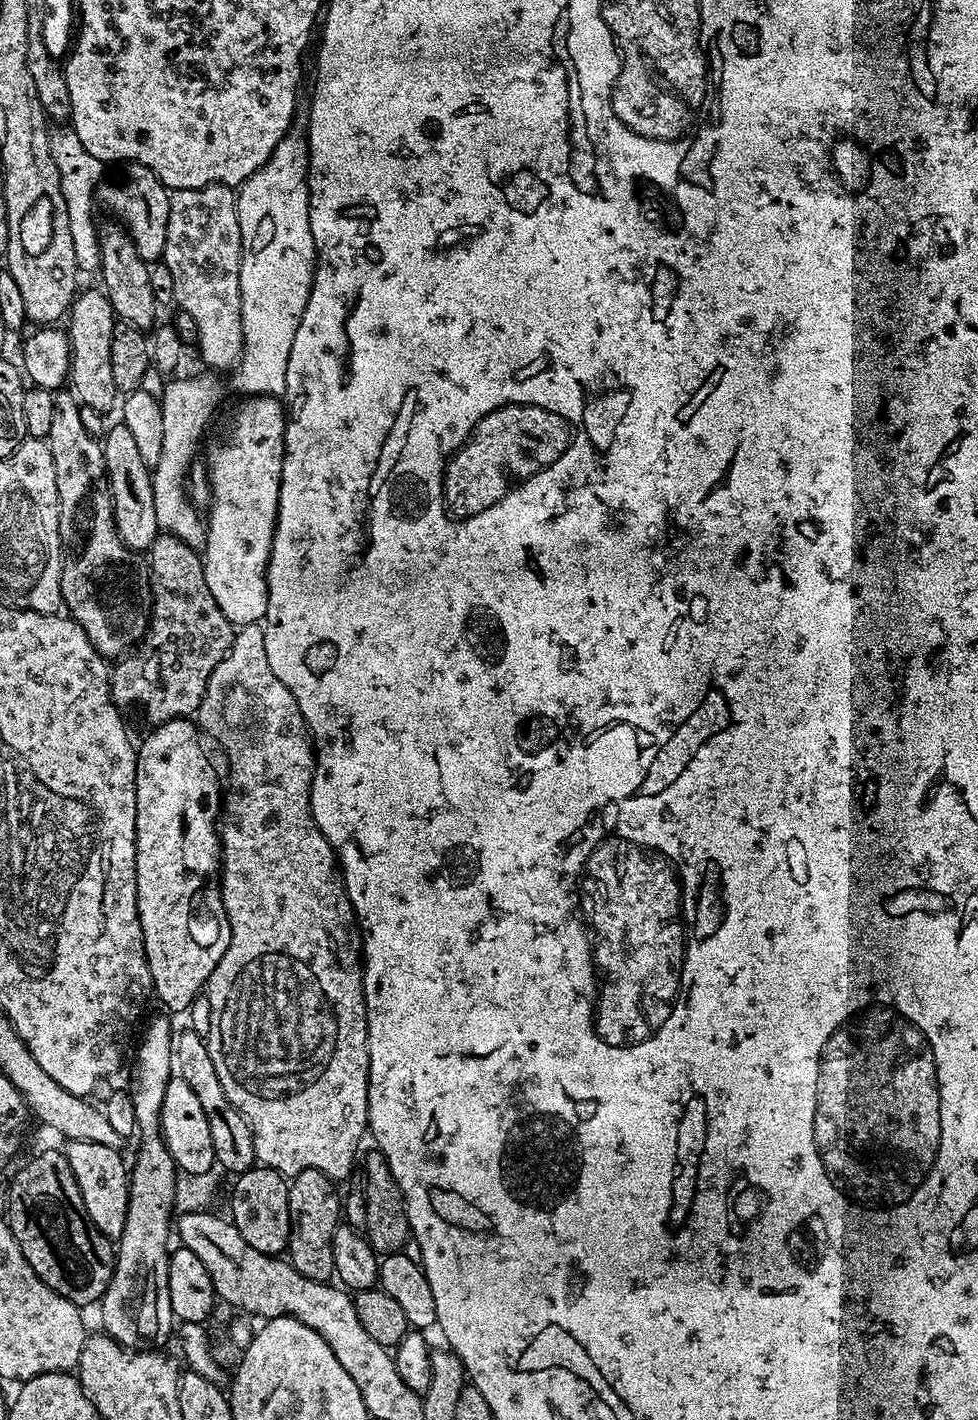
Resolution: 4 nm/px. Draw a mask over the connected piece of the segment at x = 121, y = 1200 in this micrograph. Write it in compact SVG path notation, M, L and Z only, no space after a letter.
M68 1140L63 1149L64 1157L70 1162L70 1170L74 1174L74 1182L78 1182L78 1190L82 1194L82 1202L86 1202L86 1214L90 1214L90 1222L98 1226L98 1230L110 1241L119 1241L122 1230L126 1226L126 1214L130 1202L130 1168L118 1149L111 1149L94 1141Z

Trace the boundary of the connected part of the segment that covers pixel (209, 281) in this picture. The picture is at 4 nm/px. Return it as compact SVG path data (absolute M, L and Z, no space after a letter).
M211 184L201 188L178 188L169 195L168 205L170 214L168 215L168 225L166 226L166 246L162 257L163 264L170 270L170 275L174 280L174 304L177 309L194 318L198 322L198 338L196 344L200 348L200 356L209 364L212 370L231 370L235 368L237 360L240 359L241 352L244 351L244 339L242 338L242 290L240 289L240 255L242 254L242 234L238 226L238 206L236 205L235 187L226 184Z

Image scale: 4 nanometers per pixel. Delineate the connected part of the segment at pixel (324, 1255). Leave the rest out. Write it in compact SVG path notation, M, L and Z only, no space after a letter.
M302 1170L302 1174L291 1177L288 1186L288 1201L290 1202L290 1218L292 1219L292 1233L288 1239L288 1247L286 1249L286 1259L292 1265L294 1270L298 1270L298 1274L302 1274L311 1280L322 1280L325 1282L331 1281L336 1275L336 1267L334 1266L334 1234L336 1229L341 1227L342 1224L342 1196L338 1191L336 1193L337 1185L326 1174L322 1174L318 1170Z

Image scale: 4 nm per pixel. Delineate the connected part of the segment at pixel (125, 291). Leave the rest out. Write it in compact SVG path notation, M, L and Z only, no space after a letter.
M111 223L105 228L103 225L100 232L100 268L98 274L99 277L104 278L103 291L106 293L115 315L121 321L141 330L151 329L157 319L155 316L158 305L151 292L149 261L144 260L136 253L136 247L128 236L128 231L119 223Z

